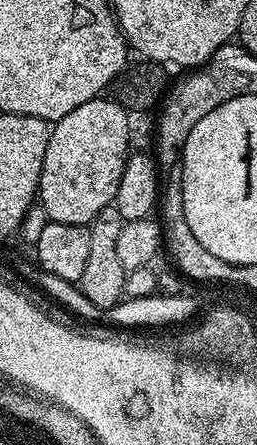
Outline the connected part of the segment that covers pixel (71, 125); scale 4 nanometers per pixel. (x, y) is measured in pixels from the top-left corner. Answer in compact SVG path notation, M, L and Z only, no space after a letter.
M99 98L76 106L72 114L64 114L64 118L50 128L37 194L47 221L89 225L100 210L113 205L126 158L132 151L129 119L126 109L117 100Z

